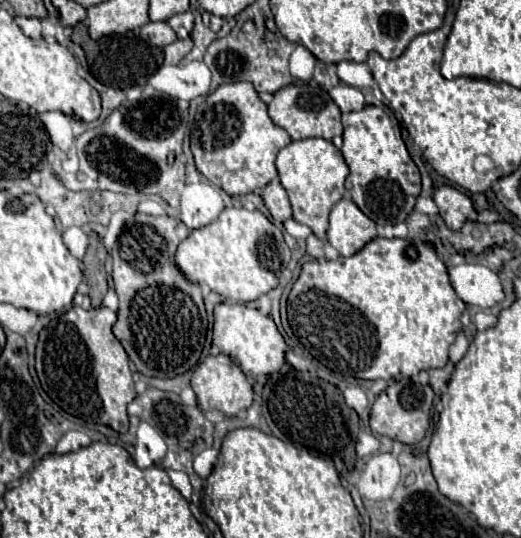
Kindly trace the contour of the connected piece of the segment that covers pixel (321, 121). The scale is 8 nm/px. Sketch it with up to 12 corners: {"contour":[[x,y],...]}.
{"contour":[[290,84],[268,114],[292,140],[342,134],[340,108],[320,86]]}

